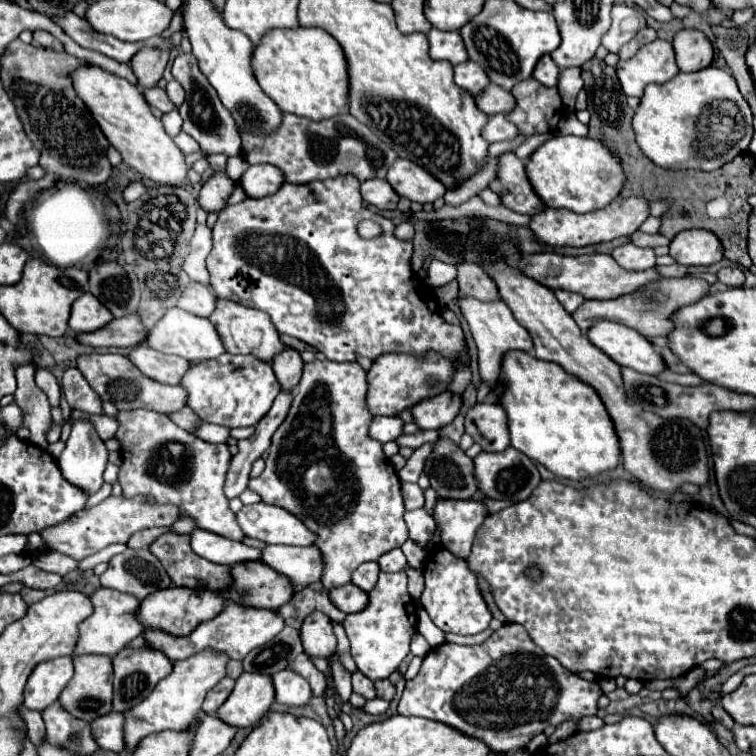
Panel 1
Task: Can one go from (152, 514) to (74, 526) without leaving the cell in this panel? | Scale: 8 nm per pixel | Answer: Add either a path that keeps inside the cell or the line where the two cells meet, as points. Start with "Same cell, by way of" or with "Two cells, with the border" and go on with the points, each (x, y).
Same cell, by way of (119, 520), (81, 525)

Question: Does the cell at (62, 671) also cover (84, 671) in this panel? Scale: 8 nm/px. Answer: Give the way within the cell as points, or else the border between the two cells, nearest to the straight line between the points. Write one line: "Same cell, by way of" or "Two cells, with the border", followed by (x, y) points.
Two cells, with the border (59, 700), (61, 691), (65, 689), (65, 687), (69, 684), (69, 681), (72, 681), (74, 675), (74, 663), (72, 656)

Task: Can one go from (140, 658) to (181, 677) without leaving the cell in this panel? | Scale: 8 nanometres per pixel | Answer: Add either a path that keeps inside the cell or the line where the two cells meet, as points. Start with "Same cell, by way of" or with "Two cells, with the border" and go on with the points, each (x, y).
Two cells, with the border (141, 702), (145, 700), (145, 697), (149, 696), (149, 693), (153, 692), (155, 685), (161, 679), (172, 673), (172, 662)

